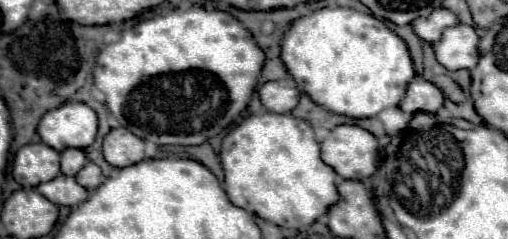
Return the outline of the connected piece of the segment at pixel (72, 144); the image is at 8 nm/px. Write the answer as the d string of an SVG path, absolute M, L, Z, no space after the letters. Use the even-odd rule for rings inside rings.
M66 102L44 114L38 124L42 142L58 152L66 148L86 148L98 132L96 112L84 102Z

